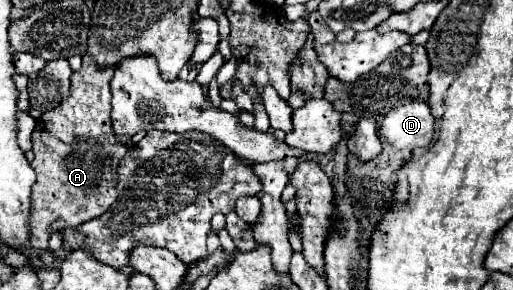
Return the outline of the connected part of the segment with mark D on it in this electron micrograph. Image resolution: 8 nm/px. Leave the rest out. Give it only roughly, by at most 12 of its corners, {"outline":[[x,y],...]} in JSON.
{"outline":[[416,99],[390,109],[380,135],[400,151],[428,147],[430,107]]}

